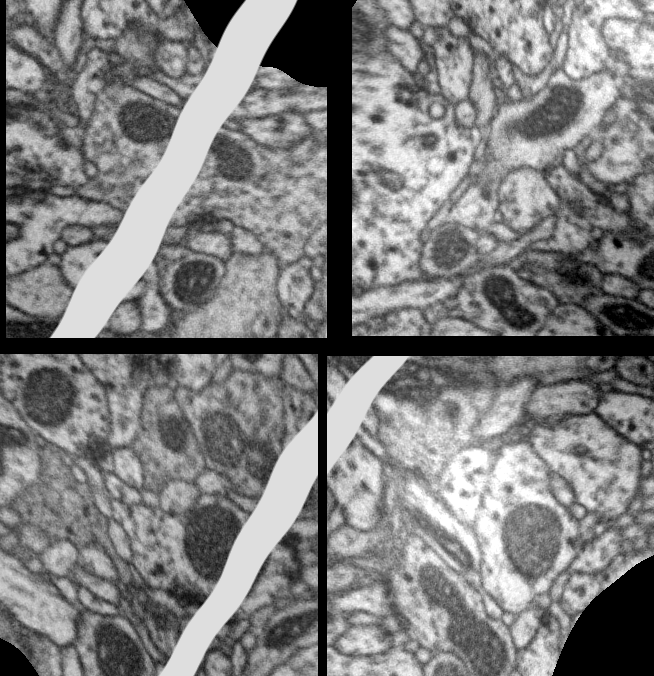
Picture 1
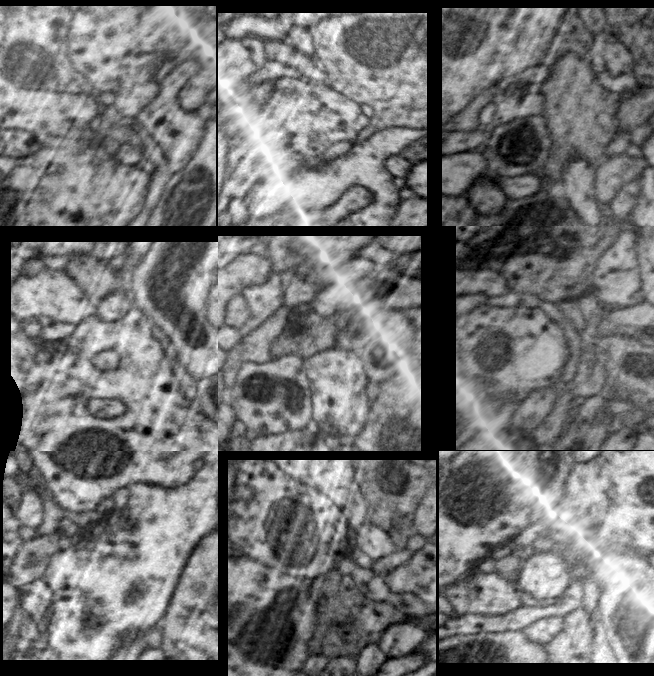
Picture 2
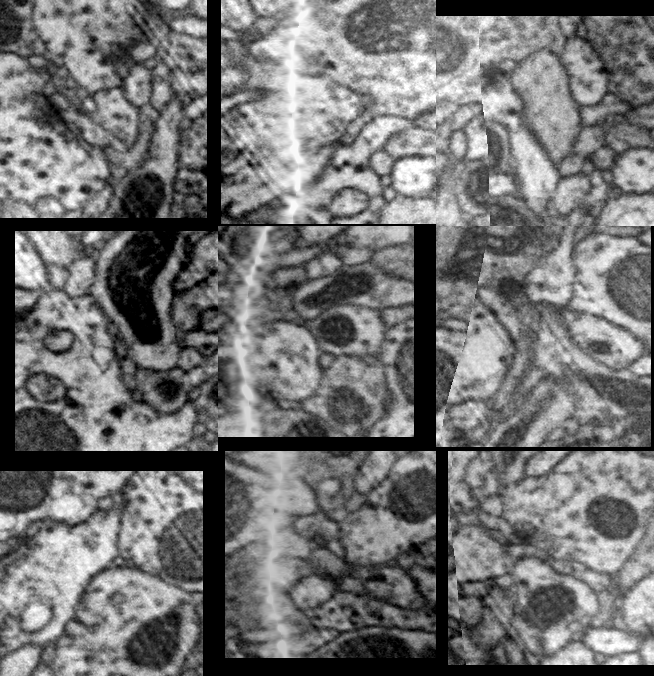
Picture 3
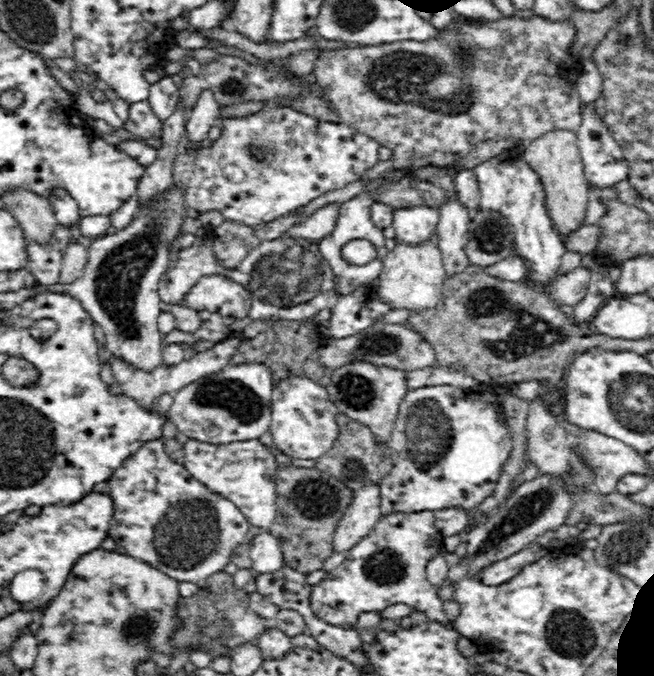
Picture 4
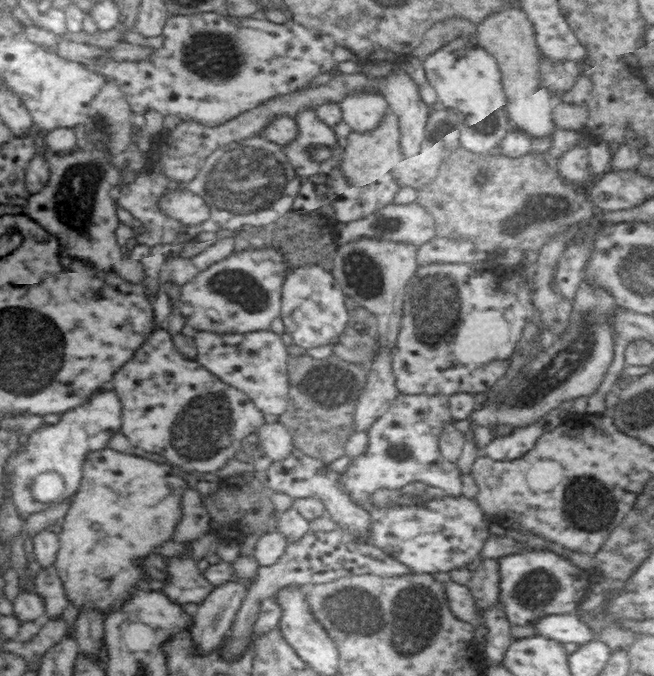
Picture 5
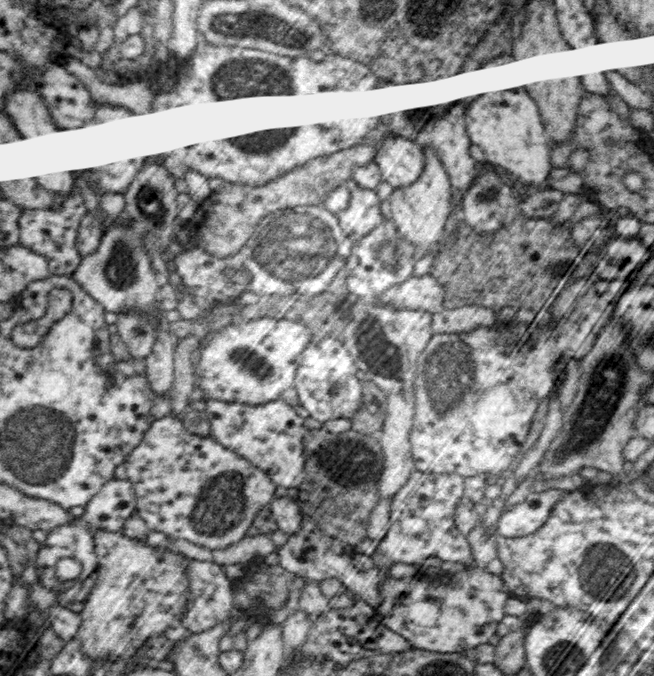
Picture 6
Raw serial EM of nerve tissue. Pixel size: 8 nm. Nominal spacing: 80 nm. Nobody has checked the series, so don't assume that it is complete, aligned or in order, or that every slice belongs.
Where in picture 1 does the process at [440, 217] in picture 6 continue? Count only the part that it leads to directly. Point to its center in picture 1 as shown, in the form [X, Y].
[40, 292]

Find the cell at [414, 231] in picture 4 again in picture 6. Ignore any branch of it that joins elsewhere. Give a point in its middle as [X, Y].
[400, 161]

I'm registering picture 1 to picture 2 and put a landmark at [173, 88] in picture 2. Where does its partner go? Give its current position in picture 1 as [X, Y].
[606, 9]

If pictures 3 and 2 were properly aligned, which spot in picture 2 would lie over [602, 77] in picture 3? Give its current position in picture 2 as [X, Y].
[633, 61]

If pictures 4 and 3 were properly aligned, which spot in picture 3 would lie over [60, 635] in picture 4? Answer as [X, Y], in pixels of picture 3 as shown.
[77, 655]

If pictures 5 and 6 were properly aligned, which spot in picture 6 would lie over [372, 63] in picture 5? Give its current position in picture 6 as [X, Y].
[413, 119]

